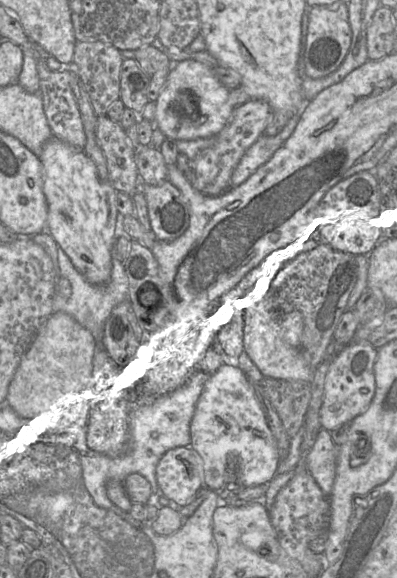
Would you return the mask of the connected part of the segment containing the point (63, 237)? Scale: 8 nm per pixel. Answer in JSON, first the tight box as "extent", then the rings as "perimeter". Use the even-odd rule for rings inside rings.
{"extent":[39,136,117,284],"perimeter":[[[54,136],[44,145],[39,159],[42,164],[43,191],[48,206],[47,231],[86,281],[91,284],[107,283],[111,276],[112,248],[117,239],[117,191],[99,178],[94,162],[83,150],[75,149]]]}

